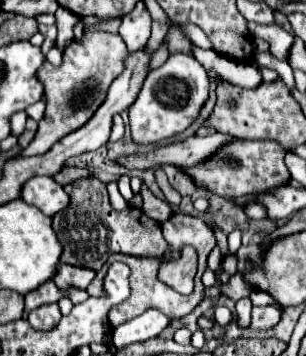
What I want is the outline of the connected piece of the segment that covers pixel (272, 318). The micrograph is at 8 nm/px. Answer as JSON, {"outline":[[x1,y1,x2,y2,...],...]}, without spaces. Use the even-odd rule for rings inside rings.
{"outline":[[272,305,252,307,252,327,254,329,270,329,280,321,280,311]]}

